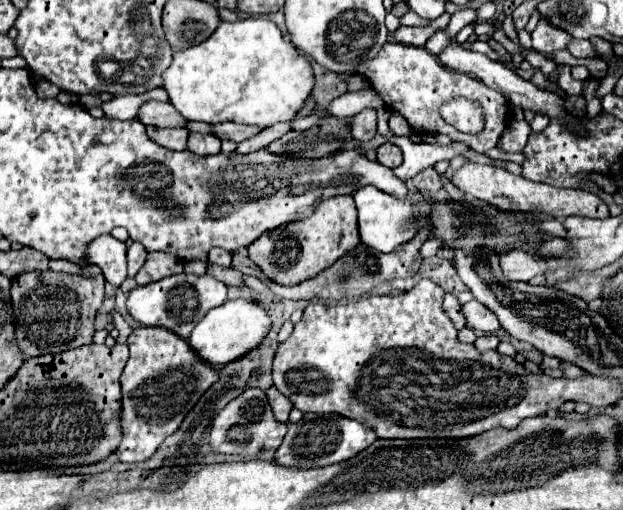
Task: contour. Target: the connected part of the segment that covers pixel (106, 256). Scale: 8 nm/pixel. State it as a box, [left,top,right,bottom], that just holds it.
[87,234,127,286]

